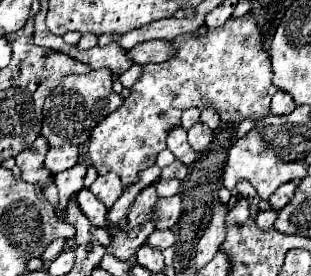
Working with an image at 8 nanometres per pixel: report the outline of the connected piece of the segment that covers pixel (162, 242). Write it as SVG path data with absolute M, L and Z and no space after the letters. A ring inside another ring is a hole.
M166 229L166 231L154 231L154 233L148 237L146 245L164 251L166 247L174 245L174 235L172 235L172 231L168 231L168 229Z

